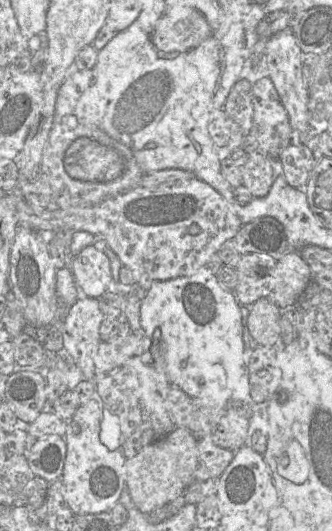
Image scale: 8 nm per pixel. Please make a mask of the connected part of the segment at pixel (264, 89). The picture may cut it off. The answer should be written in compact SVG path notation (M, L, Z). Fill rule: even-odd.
M268 77L257 80L252 86L252 127L251 135L258 143L258 150L271 160L278 160L281 153L292 141L292 127L288 114Z

